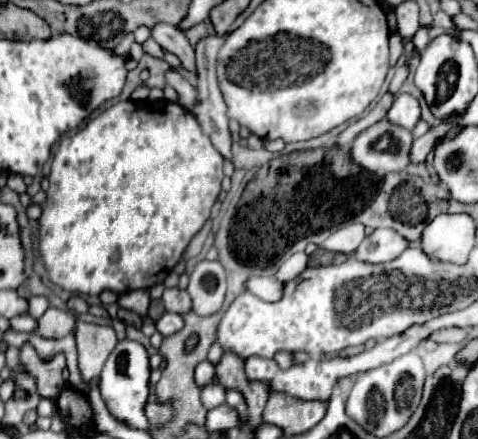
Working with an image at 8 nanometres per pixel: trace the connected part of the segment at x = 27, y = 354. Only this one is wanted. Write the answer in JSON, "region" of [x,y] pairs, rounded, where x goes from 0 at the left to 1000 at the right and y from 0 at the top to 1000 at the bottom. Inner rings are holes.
{"region":[[[52,781],[44,790],[44,827],[52,827],[61,850],[73,859],[82,877],[82,904],[107,904],[115,913],[136,868],[128,859],[128,841],[136,836],[136,809],[123,804],[107,822],[90,822],[69,795],[69,786]]]}

